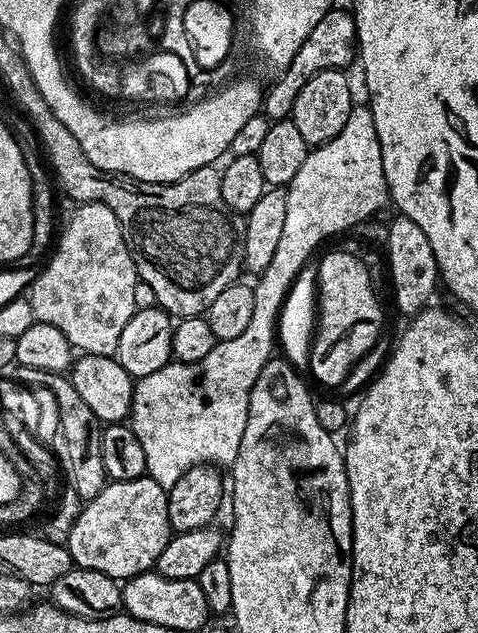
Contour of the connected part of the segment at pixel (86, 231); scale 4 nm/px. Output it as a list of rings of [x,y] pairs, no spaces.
[[[102,202],[79,204],[63,235],[59,236],[54,252],[41,268],[42,273],[35,279],[28,298],[32,305],[35,322],[58,327],[67,337],[71,346],[81,354],[114,356],[124,326],[137,311],[134,303],[134,289],[139,281],[135,262],[123,240],[119,219],[112,209]]]

